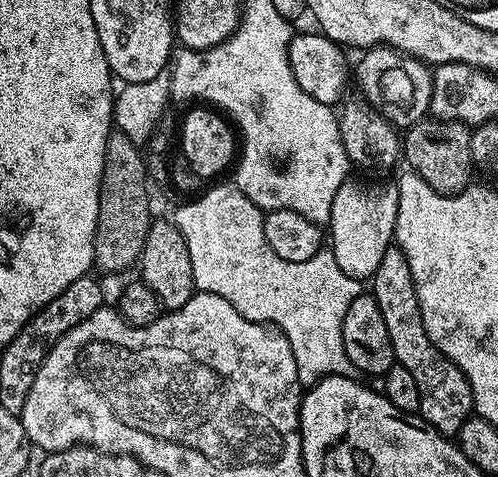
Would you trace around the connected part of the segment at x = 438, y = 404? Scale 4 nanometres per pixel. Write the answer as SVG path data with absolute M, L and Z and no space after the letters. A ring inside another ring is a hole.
M392 245L386 250L371 278L371 284L373 300L379 305L379 313L383 313L383 322L387 324L387 334L391 336L394 360L401 363L403 369L409 370L419 385L421 418L427 420L441 435L455 437L463 421L474 414L471 385L459 365L451 362L431 341L423 325L415 281L411 277L411 265L407 265L407 257L400 247Z

